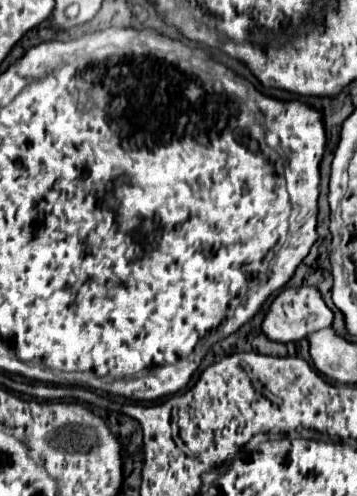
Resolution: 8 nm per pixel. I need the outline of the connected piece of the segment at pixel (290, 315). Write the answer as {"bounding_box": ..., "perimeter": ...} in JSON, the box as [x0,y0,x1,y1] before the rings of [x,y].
{"bounding_box":[261,286,333,342],"perimeter":[[[301,286],[301,288],[285,288],[269,306],[261,330],[265,332],[265,336],[273,342],[295,342],[305,338],[307,334],[327,328],[333,322],[333,312],[327,308],[327,304],[323,302],[321,294],[317,288],[309,288],[309,286]]]}

